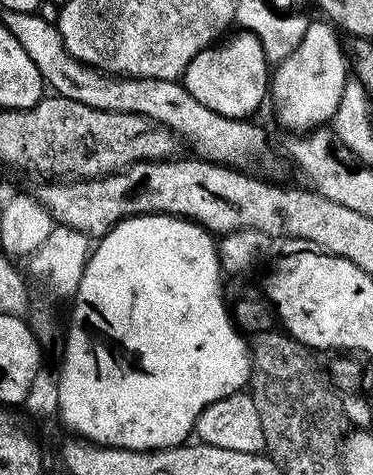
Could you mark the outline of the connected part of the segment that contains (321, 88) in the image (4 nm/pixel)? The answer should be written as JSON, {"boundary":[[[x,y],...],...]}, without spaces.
{"boundary":[[[308,22],[305,37],[289,57],[274,68],[273,78],[269,83],[269,99],[275,102],[275,115],[283,127],[288,127],[291,133],[306,133],[312,129],[322,128],[334,120],[339,102],[343,96],[345,85],[349,81],[349,59],[345,47],[339,44],[340,32],[330,22]]]}

